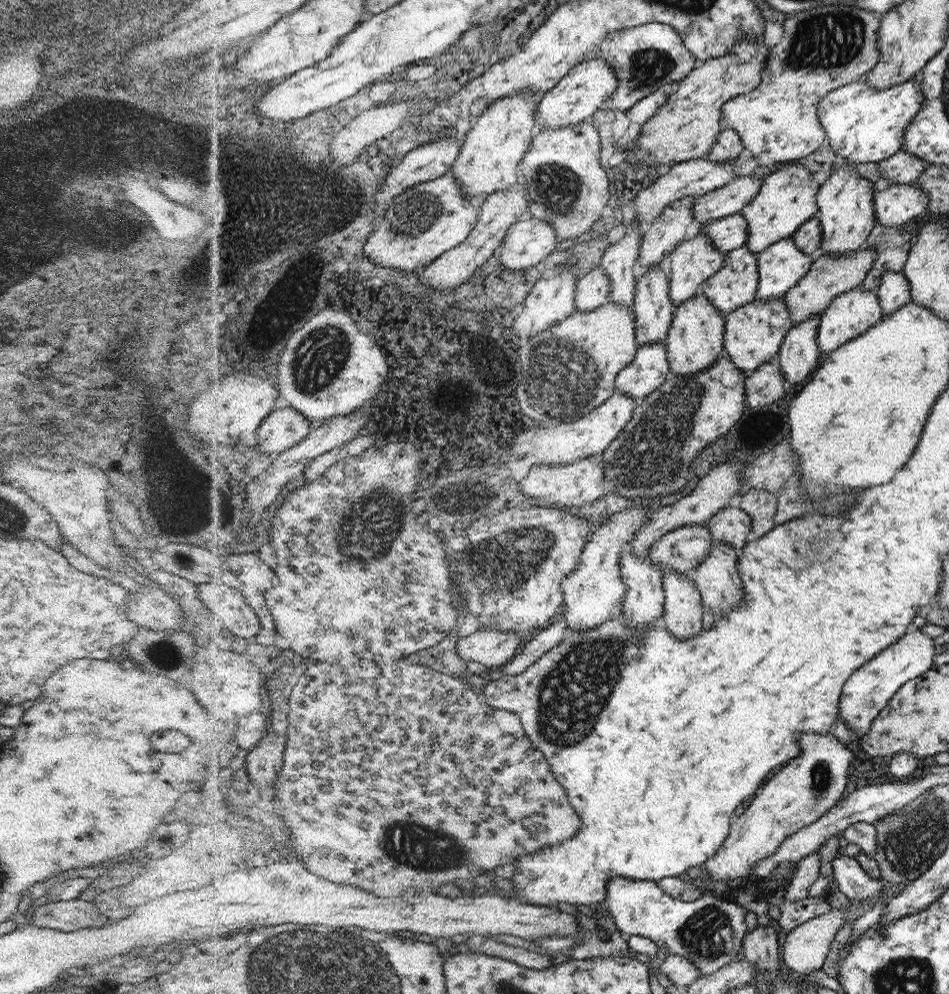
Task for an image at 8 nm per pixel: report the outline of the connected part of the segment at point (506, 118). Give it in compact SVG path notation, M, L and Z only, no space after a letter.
M524 91L495 100L478 116L476 125L467 134L463 135L461 151L458 153L458 160L452 172L456 174L462 196L466 200L483 201L486 196L494 194L494 192L508 190L508 188L520 181L520 162L529 152L537 128L535 114L537 114L539 102L532 102L534 96L536 96L536 93Z

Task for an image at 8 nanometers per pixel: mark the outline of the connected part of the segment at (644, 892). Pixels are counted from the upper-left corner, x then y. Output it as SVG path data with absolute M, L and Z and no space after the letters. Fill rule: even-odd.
M614 877L609 880L605 904L617 929L625 937L643 936L650 939L656 947L667 946L670 949L670 955L685 956L691 960L699 968L701 976L712 974L729 962L736 961L736 956L743 952L742 940L745 940L746 936L744 914L748 910L744 910L744 907L738 906L736 902L715 897L712 892L704 891L700 898L688 902L670 896L655 881Z

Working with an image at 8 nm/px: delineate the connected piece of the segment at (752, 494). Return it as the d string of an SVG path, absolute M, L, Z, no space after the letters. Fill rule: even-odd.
M754 489L741 496L740 508L752 517L752 530L748 540L756 540L770 532L774 526L777 494L764 489Z

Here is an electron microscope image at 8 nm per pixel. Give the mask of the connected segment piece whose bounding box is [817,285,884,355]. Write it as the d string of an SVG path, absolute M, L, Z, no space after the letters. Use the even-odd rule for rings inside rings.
M861 285L854 287L852 291L838 295L832 303L832 306L820 315L821 322L817 340L824 355L836 351L838 347L848 343L849 340L856 339L858 335L868 331L870 327L884 318L879 294L870 289L866 290Z

